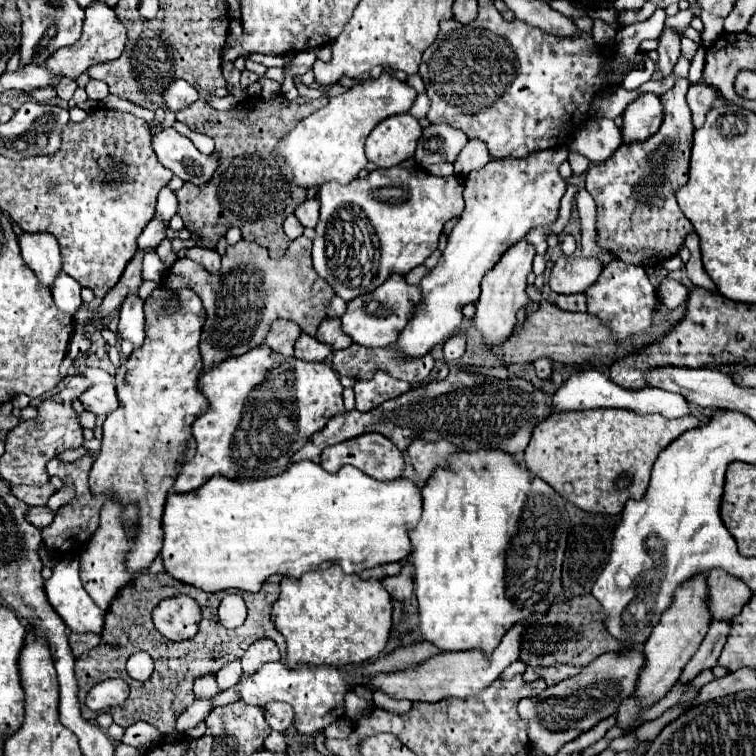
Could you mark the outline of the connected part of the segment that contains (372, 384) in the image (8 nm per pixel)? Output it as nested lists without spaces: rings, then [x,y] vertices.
[[[377,369],[371,379],[357,381],[353,389],[355,389],[355,401],[357,401],[355,407],[357,407],[357,411],[371,411],[377,405],[409,391],[411,385],[407,381],[391,377],[385,369]]]

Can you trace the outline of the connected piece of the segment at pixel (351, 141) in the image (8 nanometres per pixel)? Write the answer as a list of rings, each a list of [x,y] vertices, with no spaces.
[[[381,73],[377,79],[367,79],[343,95],[329,97],[325,109],[301,119],[293,131],[289,131],[277,145],[277,157],[283,159],[293,173],[297,187],[317,187],[327,181],[349,183],[367,165],[363,151],[365,139],[371,129],[385,117],[409,111],[417,93],[391,73]]]

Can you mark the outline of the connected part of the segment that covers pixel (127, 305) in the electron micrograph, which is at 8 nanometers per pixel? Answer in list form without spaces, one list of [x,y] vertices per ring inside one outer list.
[[[129,295],[121,309],[119,309],[119,339],[127,339],[133,343],[133,347],[141,347],[145,339],[145,315],[143,315],[143,301],[137,295]]]

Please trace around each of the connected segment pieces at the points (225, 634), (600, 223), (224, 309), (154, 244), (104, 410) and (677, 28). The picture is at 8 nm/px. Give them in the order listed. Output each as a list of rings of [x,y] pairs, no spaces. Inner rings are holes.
[[[167,573],[135,577],[133,583],[125,585],[121,589],[121,593],[115,597],[109,611],[105,613],[105,627],[101,631],[99,645],[93,647],[89,653],[83,653],[75,661],[75,677],[77,677],[77,685],[79,685],[81,715],[85,715],[85,719],[95,719],[101,713],[101,711],[91,711],[85,705],[85,695],[89,693],[89,689],[93,685],[101,683],[105,679],[119,677],[129,683],[131,695],[123,705],[105,709],[105,713],[109,713],[113,717],[113,721],[119,723],[121,727],[129,727],[137,721],[147,721],[149,725],[159,729],[161,735],[171,735],[175,731],[177,717],[195,701],[195,693],[193,693],[195,677],[203,675],[203,673],[217,673],[227,661],[239,659],[245,653],[245,649],[261,637],[275,639],[277,647],[281,649],[281,657],[285,661],[285,641],[283,641],[283,635],[275,629],[273,619],[271,619],[271,607],[279,597],[279,583],[281,583],[281,575],[271,575],[257,593],[245,593],[247,619],[241,627],[227,631],[225,627],[221,627],[219,617],[217,617],[219,601],[227,595],[227,591],[207,593],[193,585],[181,583]],[[177,595],[189,595],[191,599],[195,599],[197,605],[201,607],[201,615],[203,615],[201,623],[199,623],[199,633],[193,639],[187,639],[181,643],[165,639],[161,633],[157,633],[157,629],[151,621],[151,611],[159,605],[159,601],[177,597]],[[141,649],[149,651],[151,657],[155,659],[155,671],[145,683],[131,679],[125,669],[127,659]]]
[[[679,77],[675,85],[661,95],[663,123],[653,137],[641,143],[633,143],[631,147],[621,145],[611,159],[587,169],[585,189],[597,203],[597,245],[609,251],[613,257],[621,259],[623,263],[645,265],[645,267],[661,263],[663,259],[675,255],[681,249],[685,237],[693,231],[691,221],[681,213],[675,199],[675,193],[687,183],[691,143],[693,143],[693,131],[695,131],[691,123],[691,111],[685,101],[687,89],[689,89],[689,79]]]
[[[307,237],[291,241],[283,257],[277,259],[269,257],[267,247],[241,239],[237,245],[227,247],[221,265],[221,283],[219,277],[209,275],[201,265],[189,259],[177,259],[163,285],[171,291],[189,287],[201,297],[207,311],[201,331],[201,357],[205,369],[259,347],[275,319],[293,321],[303,333],[315,335],[319,323],[325,319],[325,305],[335,295],[329,283],[319,277],[311,265],[311,239]]]
[[[153,217],[153,221],[147,223],[147,227],[143,229],[143,233],[139,235],[139,239],[137,239],[137,247],[139,247],[141,251],[157,249],[159,243],[163,241],[163,237],[165,237],[165,229],[167,229],[167,227],[163,225],[163,221],[157,219],[157,217]]]
[[[99,383],[93,385],[89,391],[81,395],[81,403],[87,411],[95,415],[109,415],[113,409],[119,407],[115,385],[113,383]]]
[[[679,11],[677,15],[665,19],[665,27],[671,25],[675,33],[683,33],[683,29],[687,29],[689,23],[691,23],[691,11]]]

